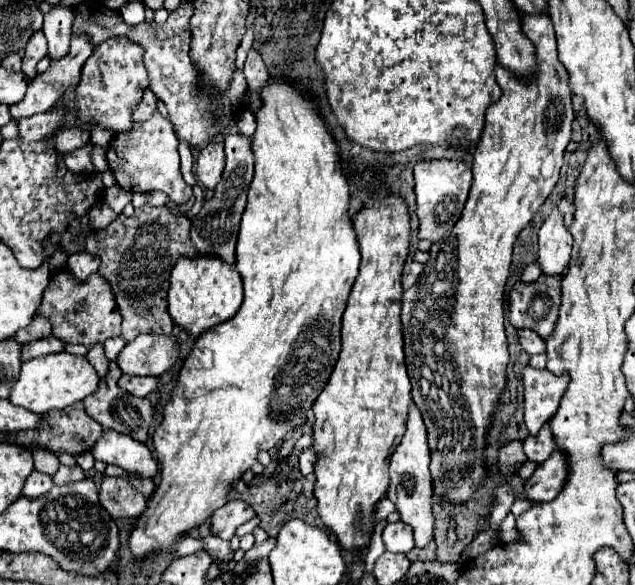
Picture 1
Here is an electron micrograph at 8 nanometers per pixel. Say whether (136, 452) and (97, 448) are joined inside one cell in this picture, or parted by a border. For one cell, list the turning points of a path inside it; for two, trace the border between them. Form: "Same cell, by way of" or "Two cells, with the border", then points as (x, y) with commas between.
Same cell, by way of (115, 445)

